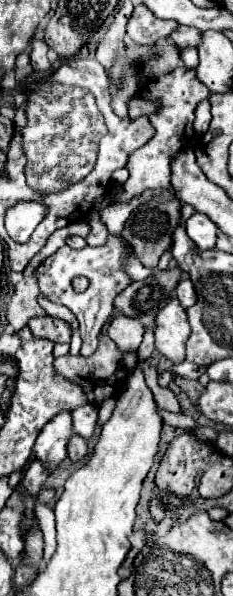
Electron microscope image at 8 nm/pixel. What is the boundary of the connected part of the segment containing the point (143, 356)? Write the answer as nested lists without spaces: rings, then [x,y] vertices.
[[[146,323],[145,326],[145,334],[143,336],[143,341],[137,350],[138,357],[140,360],[146,360],[149,358],[155,349],[154,344],[154,334],[151,332],[151,330],[148,327],[148,324]]]

